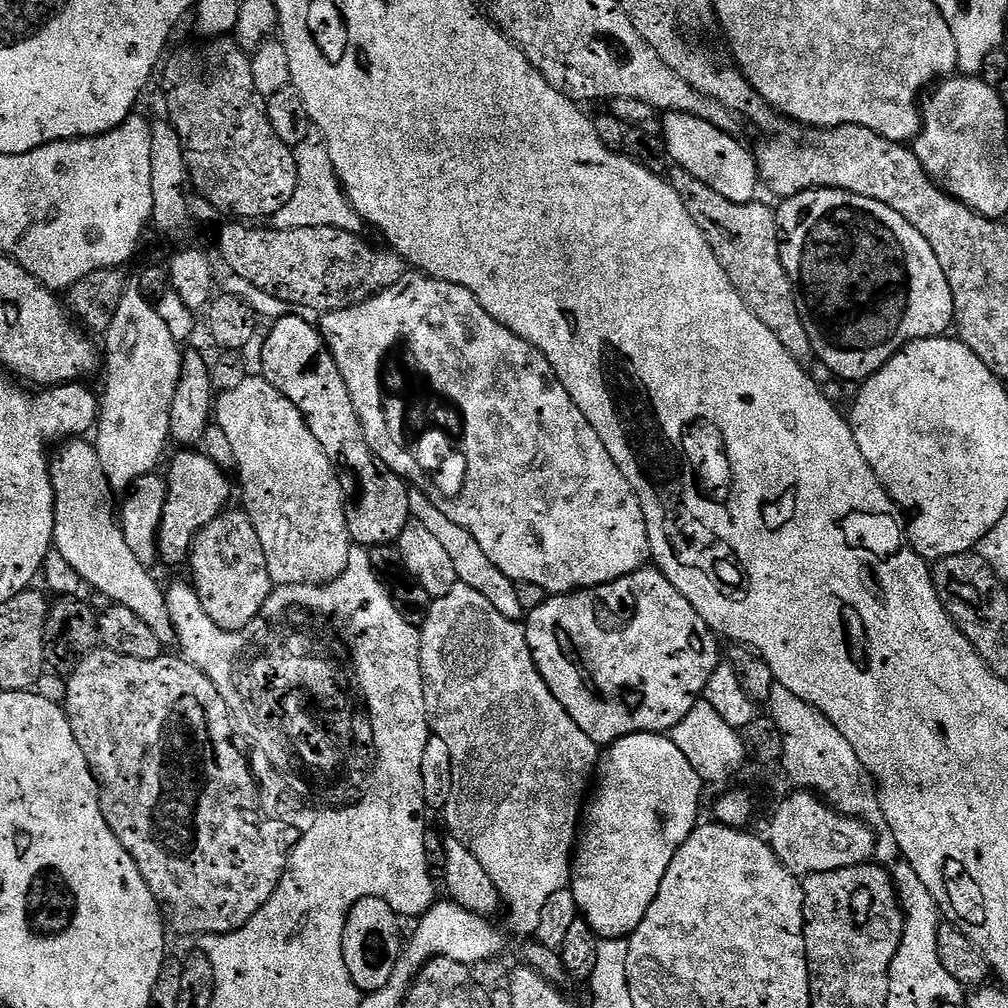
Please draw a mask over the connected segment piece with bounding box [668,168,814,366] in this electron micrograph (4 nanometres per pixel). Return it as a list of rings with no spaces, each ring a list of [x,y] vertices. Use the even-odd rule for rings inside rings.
[[[677,168],[671,171],[668,180],[678,198],[682,198],[686,214],[690,214],[698,230],[702,230],[706,242],[710,242],[714,258],[726,270],[745,306],[760,319],[766,330],[774,334],[774,338],[778,338],[778,342],[782,342],[782,346],[786,346],[790,358],[805,366],[812,364],[814,353],[810,334],[806,334],[806,326],[802,326],[796,293],[792,290],[792,283],[781,262],[780,231],[775,209],[762,203],[762,200],[730,202],[688,171]]]

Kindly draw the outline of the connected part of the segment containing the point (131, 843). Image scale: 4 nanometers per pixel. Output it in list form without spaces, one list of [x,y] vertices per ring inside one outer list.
[[[103,646],[93,647],[92,653],[86,658],[82,658],[82,662],[77,664],[72,669],[67,677],[68,689],[64,692],[64,700],[62,699],[62,707],[65,714],[68,715],[70,722],[70,730],[74,730],[74,738],[78,738],[78,746],[82,746],[82,754],[86,754],[86,762],[90,766],[90,770],[94,774],[96,784],[100,787],[100,809],[106,818],[106,822],[110,826],[110,830],[118,838],[118,842],[122,842],[122,846],[130,854],[130,858],[134,858],[134,862],[138,866],[138,870],[142,874],[142,878],[146,878],[146,886],[150,886],[150,890],[154,894],[154,898],[160,903],[160,911],[164,917],[165,925],[169,929],[172,928],[176,932],[181,932],[184,936],[193,936],[199,938],[202,936],[217,936],[218,934],[226,934],[241,928],[246,922],[250,922],[250,918],[254,918],[254,914],[258,914],[258,910],[262,910],[262,906],[266,906],[266,902],[274,894],[274,890],[278,886],[278,882],[284,877],[284,870],[288,867],[288,858],[290,849],[294,844],[294,836],[288,832],[283,832],[279,823],[271,823],[262,815],[257,801],[257,785],[256,779],[252,774],[252,769],[249,767],[249,761],[242,758],[240,760],[240,752],[236,749],[236,744],[232,741],[234,737],[233,719],[228,714],[228,707],[222,700],[222,695],[215,689],[215,686],[210,682],[210,678],[206,678],[206,674],[202,670],[195,668],[190,661],[181,658],[179,655],[162,654],[158,658],[154,658],[150,662],[142,662],[142,658],[126,658],[126,654],[114,654],[114,650]]]

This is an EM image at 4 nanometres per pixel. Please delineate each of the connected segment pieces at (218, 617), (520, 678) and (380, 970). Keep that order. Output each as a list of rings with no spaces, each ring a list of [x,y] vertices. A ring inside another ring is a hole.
[[[225,510],[197,533],[191,564],[190,580],[197,598],[206,615],[224,632],[237,632],[246,627],[260,613],[274,587],[262,542],[258,542],[258,530],[254,530],[254,522],[243,510]]]
[[[457,582],[454,590],[445,596],[437,596],[428,607],[428,614],[422,621],[422,627],[419,629],[420,634],[420,665],[424,675],[424,701],[426,702],[426,714],[428,715],[428,726],[431,735],[442,738],[446,746],[450,749],[450,762],[454,770],[454,782],[450,782],[450,802],[442,810],[442,816],[448,823],[447,831],[490,874],[494,886],[498,886],[500,898],[503,907],[508,908],[508,920],[512,923],[512,928],[520,936],[531,937],[538,930],[538,921],[542,915],[542,906],[553,896],[558,894],[558,890],[569,887],[572,878],[572,862],[574,859],[574,845],[578,840],[578,829],[582,824],[582,809],[586,804],[586,797],[590,792],[590,785],[598,771],[598,765],[602,755],[601,749],[589,738],[586,730],[566,714],[566,710],[554,698],[550,686],[542,678],[534,658],[530,654],[528,639],[524,633],[524,628],[517,621],[510,618],[502,618],[478,590],[470,590],[470,586]]]
[[[362,898],[350,910],[342,938],[342,954],[346,962],[346,970],[350,970],[350,978],[361,994],[382,990],[382,986],[386,986],[386,982],[390,982],[390,974],[394,974],[394,966],[402,951],[400,924],[402,924],[401,917],[397,916],[395,910],[382,898]]]

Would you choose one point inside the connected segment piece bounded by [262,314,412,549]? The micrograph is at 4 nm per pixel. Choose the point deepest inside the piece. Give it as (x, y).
(296, 360)

